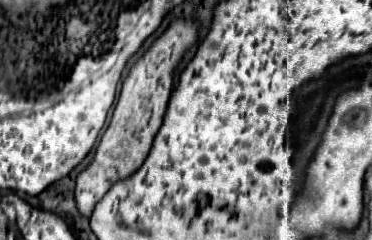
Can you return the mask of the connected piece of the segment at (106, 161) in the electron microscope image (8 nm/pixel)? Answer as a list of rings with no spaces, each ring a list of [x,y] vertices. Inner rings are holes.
[[[173,18],[169,28],[147,48],[147,52],[129,70],[127,78],[123,80],[121,96],[113,110],[111,124],[101,136],[101,142],[95,150],[91,164],[75,178],[75,204],[81,216],[91,218],[93,208],[105,196],[105,192],[109,192],[109,188],[115,182],[129,178],[145,162],[151,150],[151,142],[157,130],[161,128],[167,110],[175,70],[183,60],[183,56],[189,52],[189,48],[197,42],[197,32],[199,32],[197,18]]]

